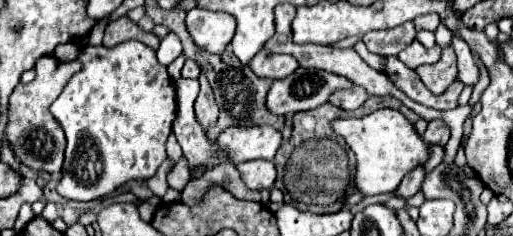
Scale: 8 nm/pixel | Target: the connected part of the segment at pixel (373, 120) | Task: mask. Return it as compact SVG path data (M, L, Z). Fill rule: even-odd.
M381 108L363 118L345 118L333 120L331 128L337 136L345 140L345 144L353 150L357 160L355 188L363 196L371 194L387 194L397 190L405 172L415 168L417 164L425 164L429 152L427 144L415 132L415 126L397 110Z

